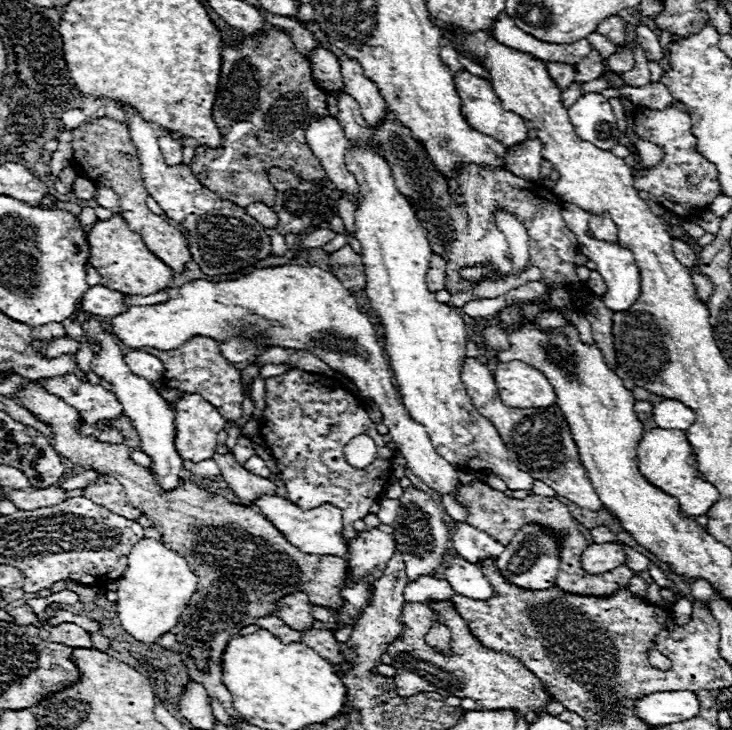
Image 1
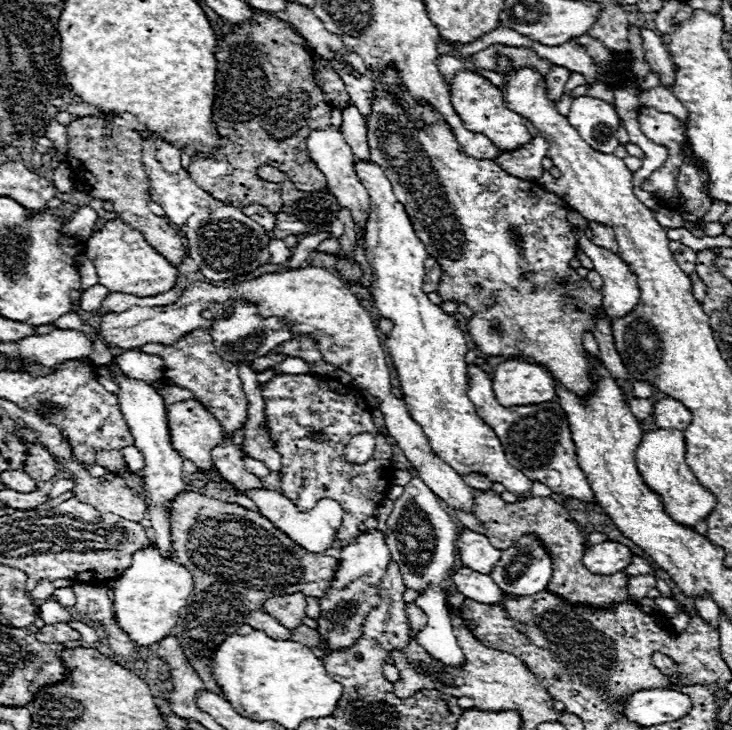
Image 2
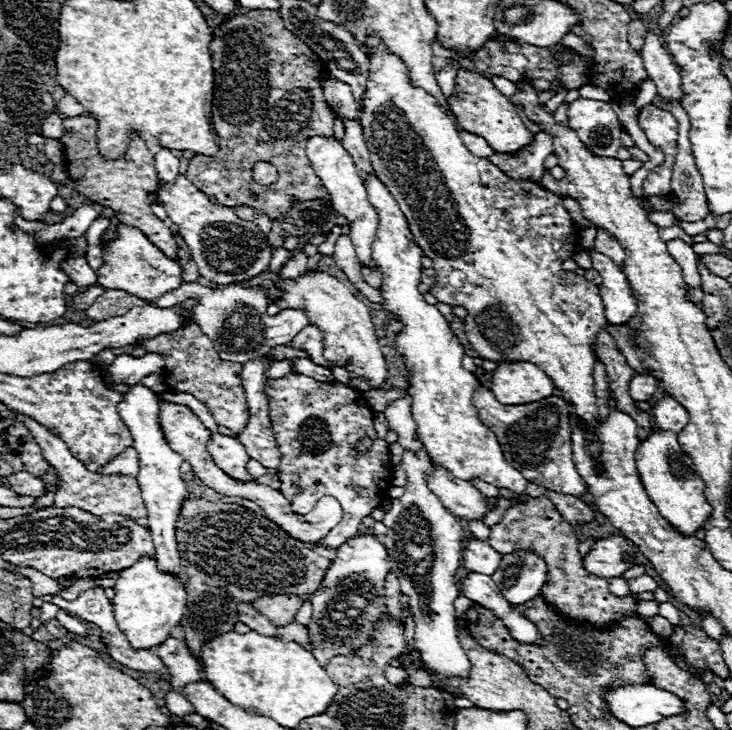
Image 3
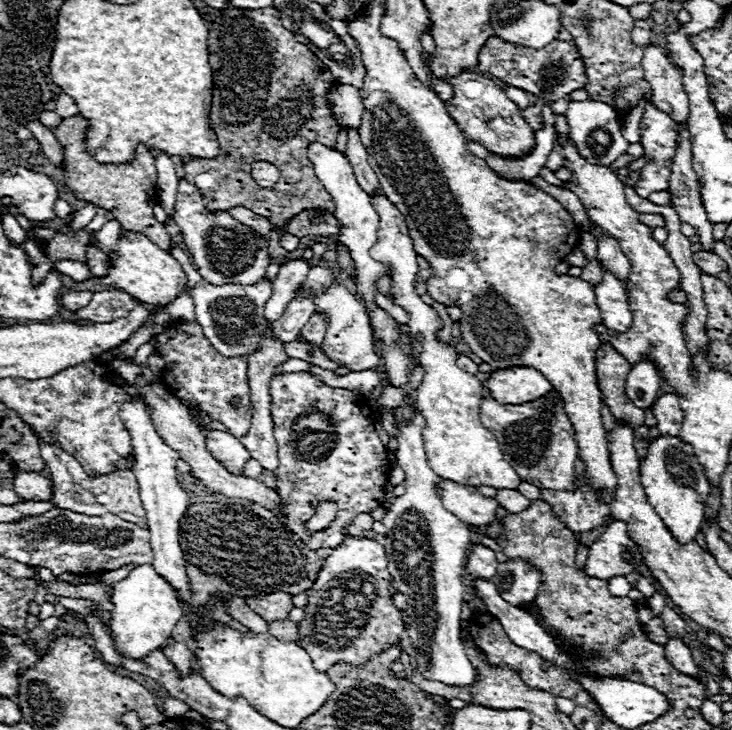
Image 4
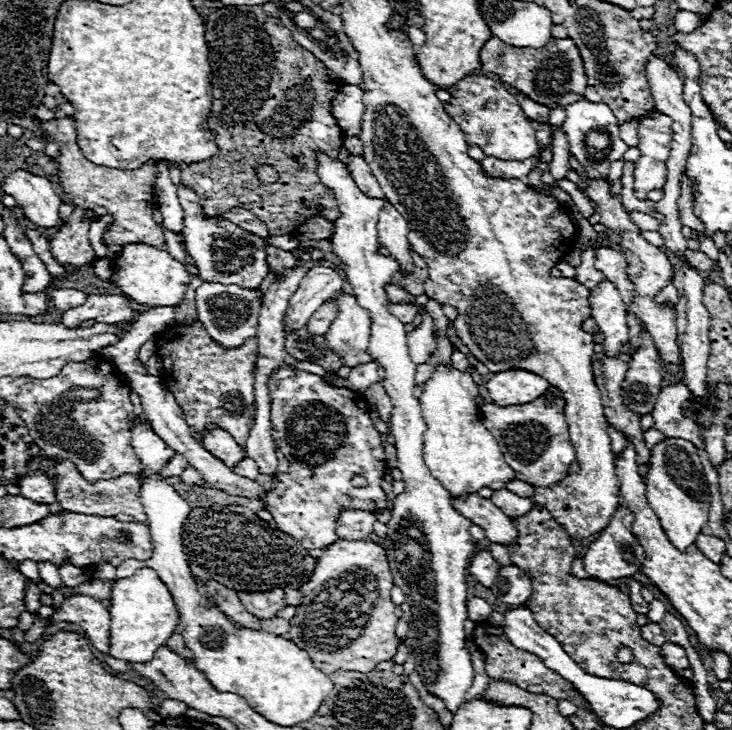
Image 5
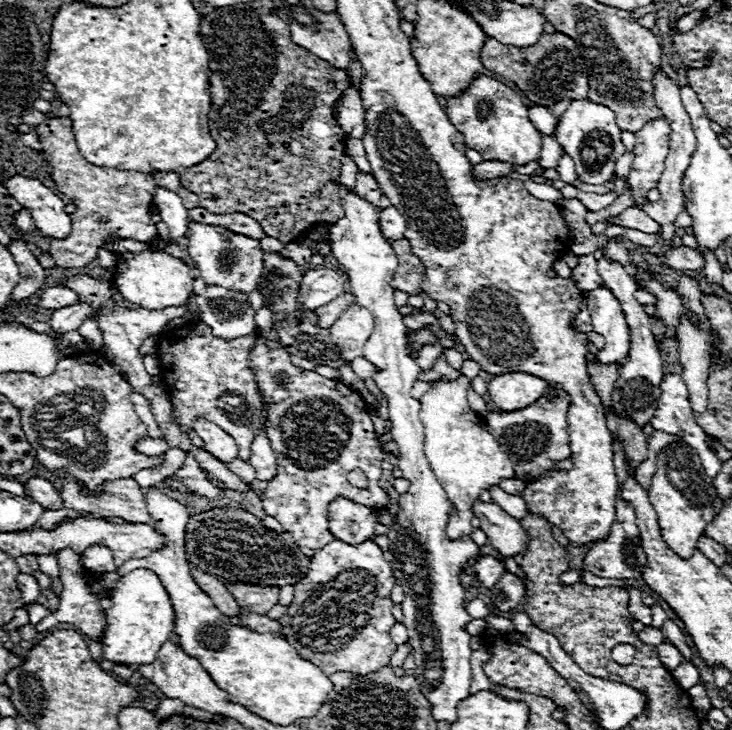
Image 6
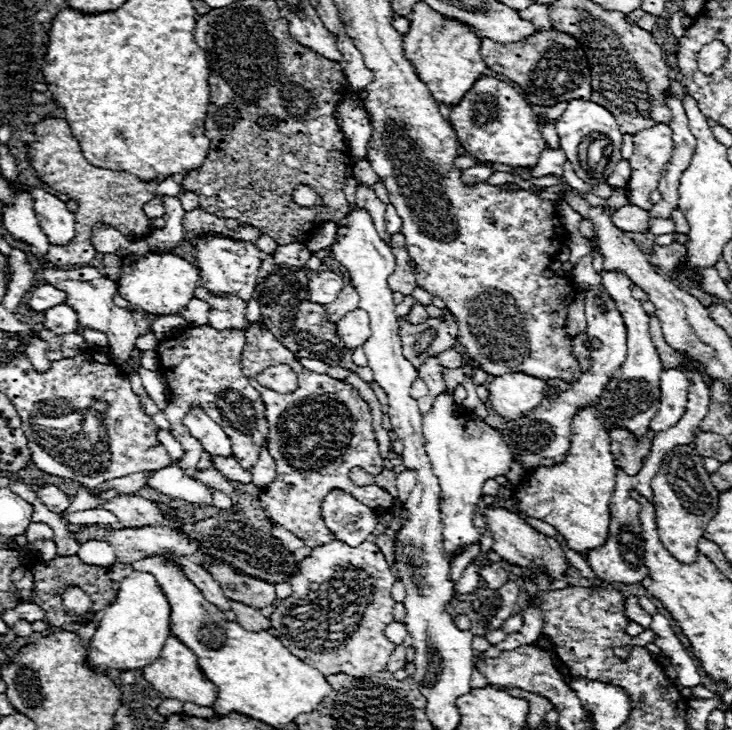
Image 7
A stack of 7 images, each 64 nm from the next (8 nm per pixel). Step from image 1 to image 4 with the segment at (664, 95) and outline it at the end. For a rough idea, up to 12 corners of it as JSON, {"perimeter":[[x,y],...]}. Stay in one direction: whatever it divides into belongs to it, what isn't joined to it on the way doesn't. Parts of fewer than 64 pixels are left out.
{"perimeter":[[688,124],[680,126],[670,194],[680,222],[698,230],[702,250],[714,250],[712,226],[692,168]]}

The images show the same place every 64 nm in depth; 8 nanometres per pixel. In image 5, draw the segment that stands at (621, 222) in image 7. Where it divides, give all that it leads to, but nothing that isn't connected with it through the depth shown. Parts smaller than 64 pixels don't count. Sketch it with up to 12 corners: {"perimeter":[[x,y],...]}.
{"perimeter":[[632,212],[632,222],[640,230],[658,230],[656,218]]}

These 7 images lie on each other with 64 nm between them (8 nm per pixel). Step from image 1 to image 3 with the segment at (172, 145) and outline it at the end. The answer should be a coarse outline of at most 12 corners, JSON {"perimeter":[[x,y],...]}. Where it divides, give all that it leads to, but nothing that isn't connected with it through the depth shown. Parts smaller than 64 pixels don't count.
{"perimeter":[[168,148],[154,156],[160,180],[174,182],[180,164]]}

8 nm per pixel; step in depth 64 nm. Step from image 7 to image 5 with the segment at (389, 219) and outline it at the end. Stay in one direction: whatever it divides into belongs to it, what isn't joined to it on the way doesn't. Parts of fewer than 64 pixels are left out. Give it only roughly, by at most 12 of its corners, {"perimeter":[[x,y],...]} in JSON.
{"perimeter":[[390,202],[380,210],[378,236],[398,262],[400,274],[414,268],[408,224]]}

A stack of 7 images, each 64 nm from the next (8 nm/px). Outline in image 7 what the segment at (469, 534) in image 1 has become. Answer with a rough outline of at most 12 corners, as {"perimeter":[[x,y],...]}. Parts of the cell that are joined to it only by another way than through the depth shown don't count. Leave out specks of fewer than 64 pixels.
{"perimeter":[[484,564],[480,578],[496,590],[508,580],[508,572],[500,564]]}

